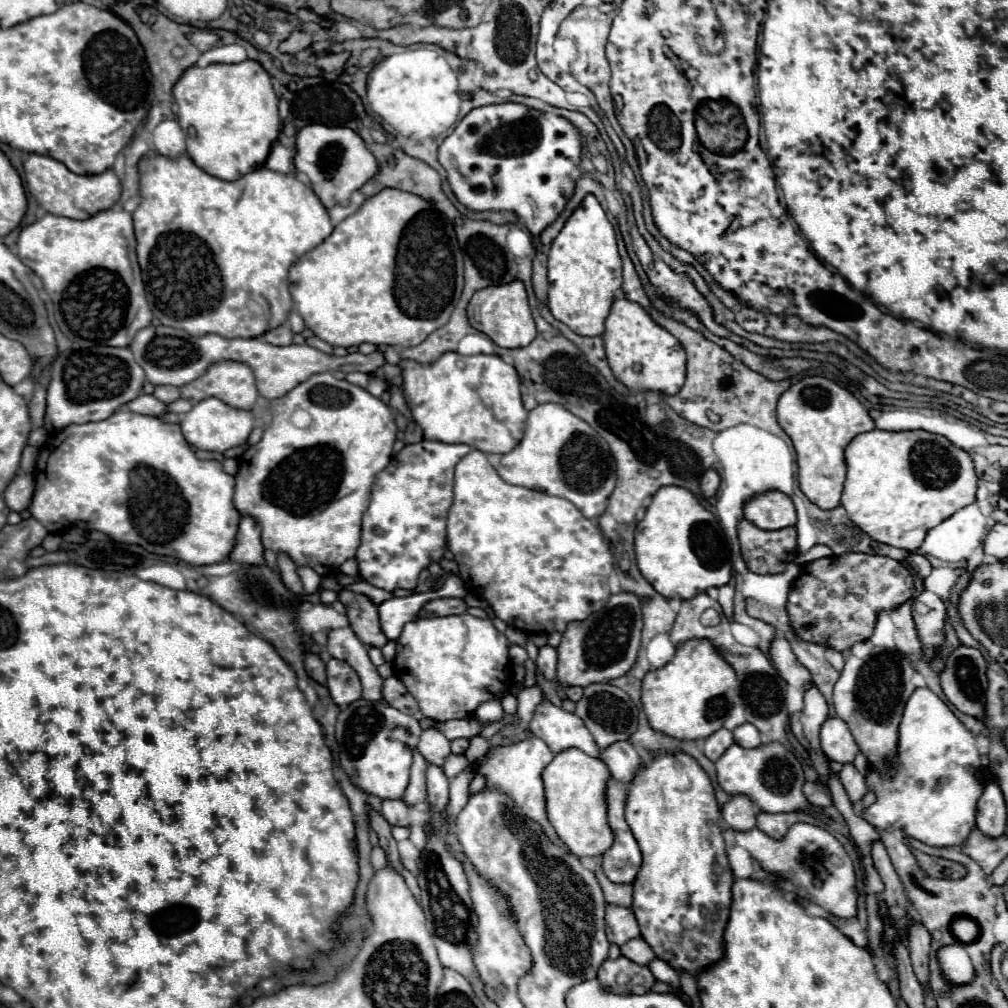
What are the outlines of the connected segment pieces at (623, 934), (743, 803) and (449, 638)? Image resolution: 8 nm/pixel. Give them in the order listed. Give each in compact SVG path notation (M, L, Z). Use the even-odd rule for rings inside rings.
M607 906L605 922L607 922L607 932L609 932L607 934L609 942L613 942L617 946L623 946L625 942L629 942L633 938L639 938L639 926L629 908Z
M733 796L723 806L721 814L723 814L725 824L737 832L749 832L755 828L755 820L757 820L755 806L745 796Z
M469 614L431 620L417 618L405 624L397 640L393 672L427 718L435 722L473 718L479 704L503 700L509 690L511 658L507 646L505 634L497 632L489 620Z

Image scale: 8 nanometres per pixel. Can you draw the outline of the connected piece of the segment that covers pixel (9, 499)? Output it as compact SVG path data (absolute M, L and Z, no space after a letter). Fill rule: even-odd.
M19 474L5 490L3 498L7 502L7 506L15 512L23 512L29 508L29 502L33 498L33 488L35 488L35 482L33 482L33 476L31 474Z

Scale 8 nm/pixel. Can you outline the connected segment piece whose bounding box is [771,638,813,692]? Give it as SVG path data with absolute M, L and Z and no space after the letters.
M775 638L771 642L771 658L775 668L779 670L781 678L791 684L793 688L805 692L807 688L813 686L811 672L795 658L795 654L789 648L789 642L785 638Z

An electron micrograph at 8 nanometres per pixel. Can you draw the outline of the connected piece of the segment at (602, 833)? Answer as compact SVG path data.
M573 748L557 754L543 770L547 820L569 852L579 858L601 856L613 846L613 834L607 824L605 806L605 782L609 776L611 774L601 760L589 758L585 752Z

